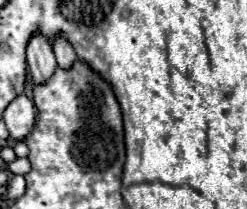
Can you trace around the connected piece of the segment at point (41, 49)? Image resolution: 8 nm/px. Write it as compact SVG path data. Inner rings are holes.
M34 35L26 51L28 51L28 71L32 77L32 83L34 85L46 83L58 67L52 55L52 47L42 35Z

